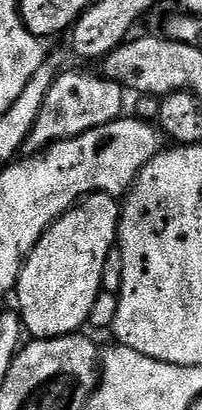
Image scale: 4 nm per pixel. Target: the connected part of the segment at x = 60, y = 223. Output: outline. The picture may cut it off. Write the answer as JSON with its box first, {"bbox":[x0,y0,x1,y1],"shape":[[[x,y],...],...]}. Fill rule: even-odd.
{"bbox":[16,194,119,339],"shape":[[[91,194],[71,210],[61,214],[46,229],[36,248],[32,248],[32,252],[26,256],[16,287],[16,310],[21,317],[25,333],[31,339],[63,338],[66,334],[79,333],[89,323],[92,304],[96,304],[96,296],[103,293],[104,262],[108,252],[116,246],[119,217],[119,203],[111,195]]]}

